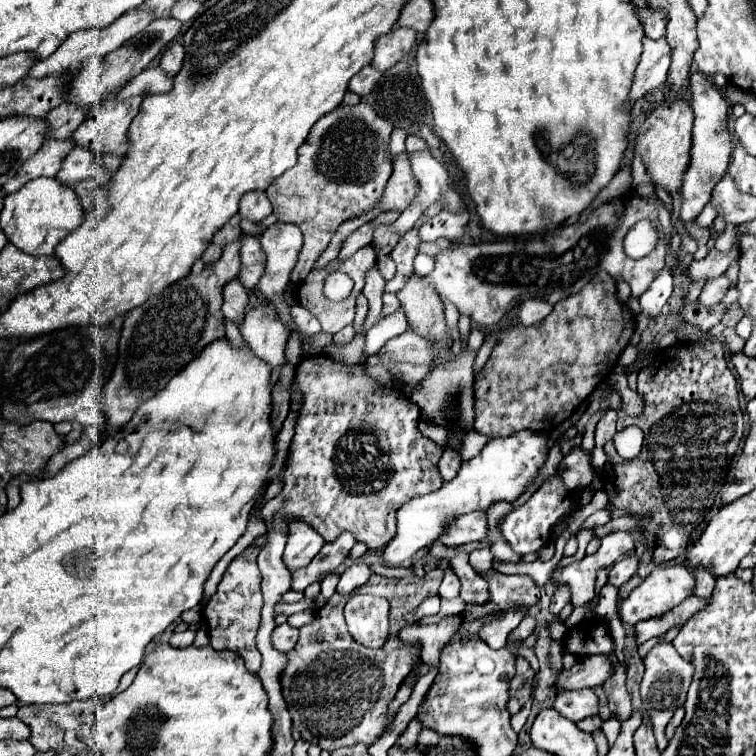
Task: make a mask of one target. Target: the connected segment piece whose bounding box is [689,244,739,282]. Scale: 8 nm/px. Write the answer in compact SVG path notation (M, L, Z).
M735 244L727 254L725 252L719 252L717 248L713 248L703 260L693 260L691 266L689 266L689 278L695 282L695 280L711 280L719 274L723 274L733 262L737 262L739 258L739 246Z

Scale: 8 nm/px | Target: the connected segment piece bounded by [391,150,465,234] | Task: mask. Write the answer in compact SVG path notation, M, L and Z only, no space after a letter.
M427 150L411 154L409 160L411 160L413 174L419 180L419 194L413 200L413 204L405 208L401 216L391 224L393 230L397 230L399 234L405 234L407 230L413 228L413 224L421 218L421 214L433 204L441 204L441 208L449 212L465 210L465 202L451 188L449 174L441 166L441 162L437 162Z

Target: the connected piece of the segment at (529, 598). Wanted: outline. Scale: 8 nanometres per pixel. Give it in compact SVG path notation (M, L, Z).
M495 570L483 574L489 582L491 600L485 605L473 605L463 617L471 621L495 610L507 610L511 606L533 606L539 602L539 588L525 576L507 576Z

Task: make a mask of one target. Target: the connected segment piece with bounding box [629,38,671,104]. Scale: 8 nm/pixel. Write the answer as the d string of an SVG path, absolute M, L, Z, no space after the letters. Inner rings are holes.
M643 38L643 54L641 54L641 62L635 70L635 80L631 86L629 102L633 104L641 96L645 96L645 92L665 84L669 64L671 64L669 44L663 38L661 40Z

